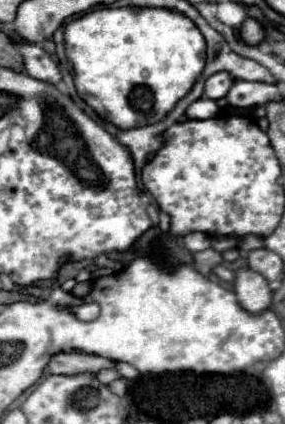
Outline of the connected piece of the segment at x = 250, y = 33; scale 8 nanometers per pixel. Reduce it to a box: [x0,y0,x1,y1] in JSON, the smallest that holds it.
[240,17,266,45]

